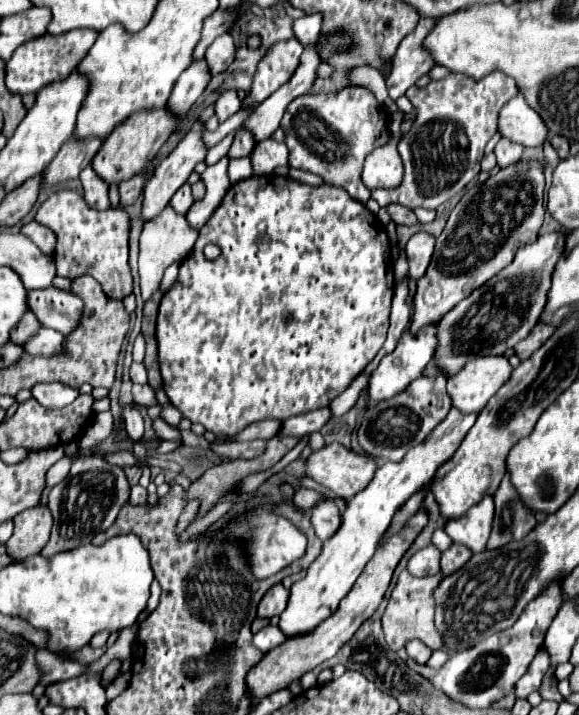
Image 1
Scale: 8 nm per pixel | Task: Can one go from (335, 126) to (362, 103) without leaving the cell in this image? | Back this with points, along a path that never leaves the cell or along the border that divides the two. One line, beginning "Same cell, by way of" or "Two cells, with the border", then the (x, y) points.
Same cell, by way of (351, 116)

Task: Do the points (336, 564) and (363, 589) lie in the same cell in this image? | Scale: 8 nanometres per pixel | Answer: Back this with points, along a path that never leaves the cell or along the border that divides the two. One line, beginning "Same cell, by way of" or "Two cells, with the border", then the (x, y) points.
Two cells, with the border (321, 625), (323, 621), (333, 616), (333, 613), (337, 611), (341, 601), (351, 591), (355, 581), (363, 573), (365, 565), (373, 558), (378, 547)

